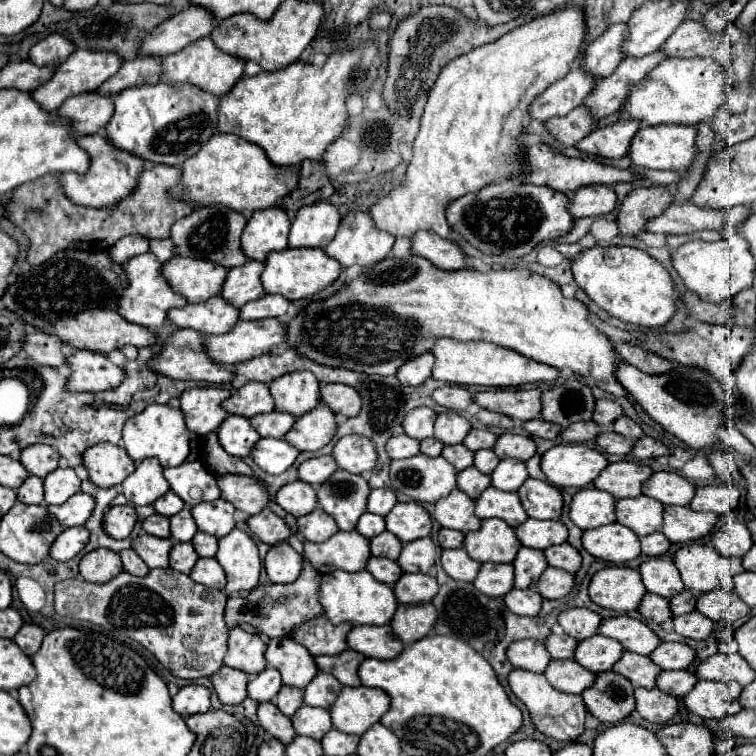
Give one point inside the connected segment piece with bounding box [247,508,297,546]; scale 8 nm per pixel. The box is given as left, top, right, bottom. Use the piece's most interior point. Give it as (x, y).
(267, 526)

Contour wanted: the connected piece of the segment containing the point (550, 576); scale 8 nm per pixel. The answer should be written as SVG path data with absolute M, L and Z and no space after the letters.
M549 566L549 568L541 574L541 578L539 578L539 582L537 582L537 590L539 590L539 594L541 594L543 598L553 600L553 598L563 598L563 596L567 596L567 594L571 592L573 584L575 584L575 578L573 578L571 574L563 572L563 570L559 570L559 568L551 568L551 566Z

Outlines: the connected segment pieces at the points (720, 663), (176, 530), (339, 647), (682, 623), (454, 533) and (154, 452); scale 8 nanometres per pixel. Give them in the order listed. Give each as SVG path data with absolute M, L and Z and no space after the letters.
M717 652L697 666L697 676L703 680L735 680L741 686L747 686L753 682L755 670L749 668L747 660L741 654Z
M185 506L179 514L171 516L171 540L173 542L191 542L197 532L197 524L191 516L191 508Z
M319 616L299 626L293 640L303 644L313 656L341 654L343 650L347 650L347 634L351 628L353 628L351 622L331 624L327 616Z
M697 610L683 616L675 616L673 624L675 624L677 634L695 638L695 640L705 640L713 632L713 622L707 616L699 614Z
M449 528L439 530L439 544L443 548L461 548L463 540L465 540L465 534L461 534L459 530L449 530Z
M151 404L141 414L135 414L125 422L123 428L123 446L127 454L141 462L145 458L159 458L163 468L179 466L183 462L200 460L203 456L203 438L185 426L185 416L181 410L175 410L167 404Z

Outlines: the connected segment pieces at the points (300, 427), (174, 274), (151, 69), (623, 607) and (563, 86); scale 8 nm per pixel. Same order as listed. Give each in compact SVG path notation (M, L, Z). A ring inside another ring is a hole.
M321 404L311 412L299 416L295 426L287 432L285 440L301 452L303 450L315 452L331 442L331 438L335 436L335 430L337 430L335 414L325 404Z
M181 256L163 262L161 272L163 278L167 278L167 284L177 294L183 294L183 298L187 298L187 302L191 304L205 302L211 296L217 296L227 276L227 270L219 264Z
M137 56L133 60L123 62L119 72L103 82L95 92L115 96L121 90L145 84L157 84L161 80L161 60L151 56Z
M607 566L599 570L589 584L591 600L615 612L637 610L645 592L639 570L627 566Z
M573 68L565 78L553 82L553 86L549 86L531 102L529 116L545 122L547 118L569 114L583 102L583 98L593 90L593 86L595 78L589 78L587 74L583 74L583 70Z

